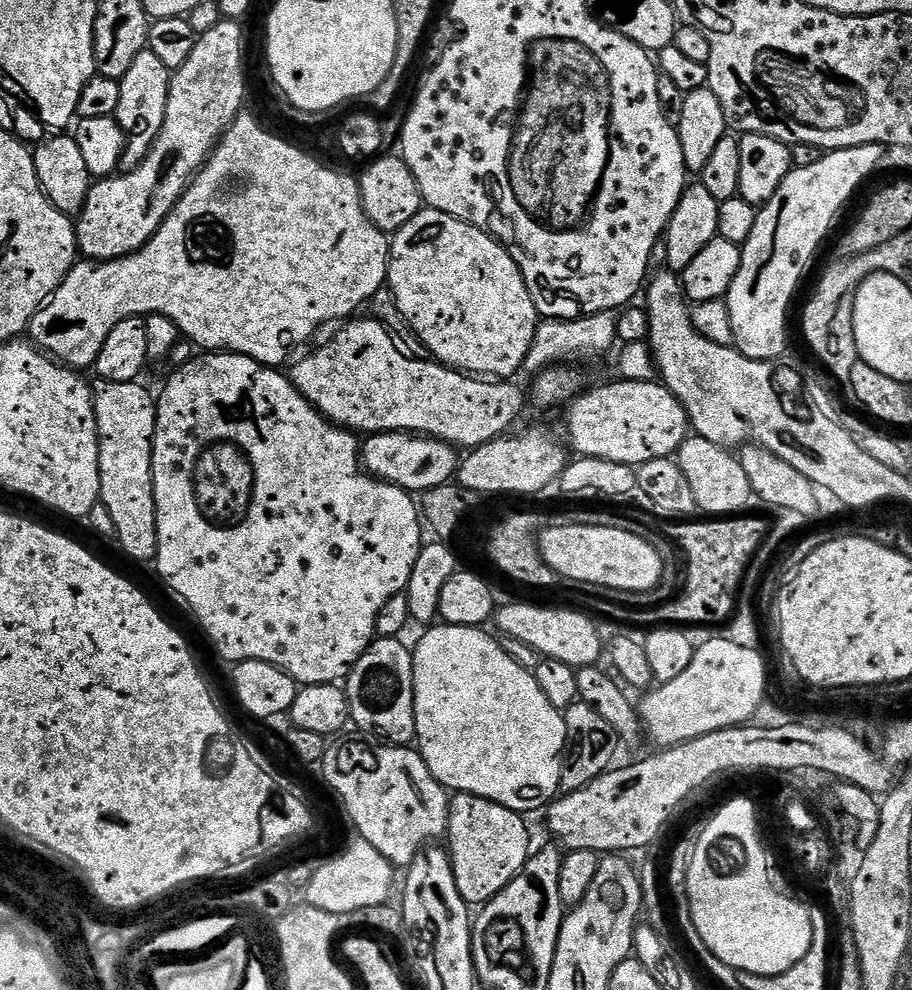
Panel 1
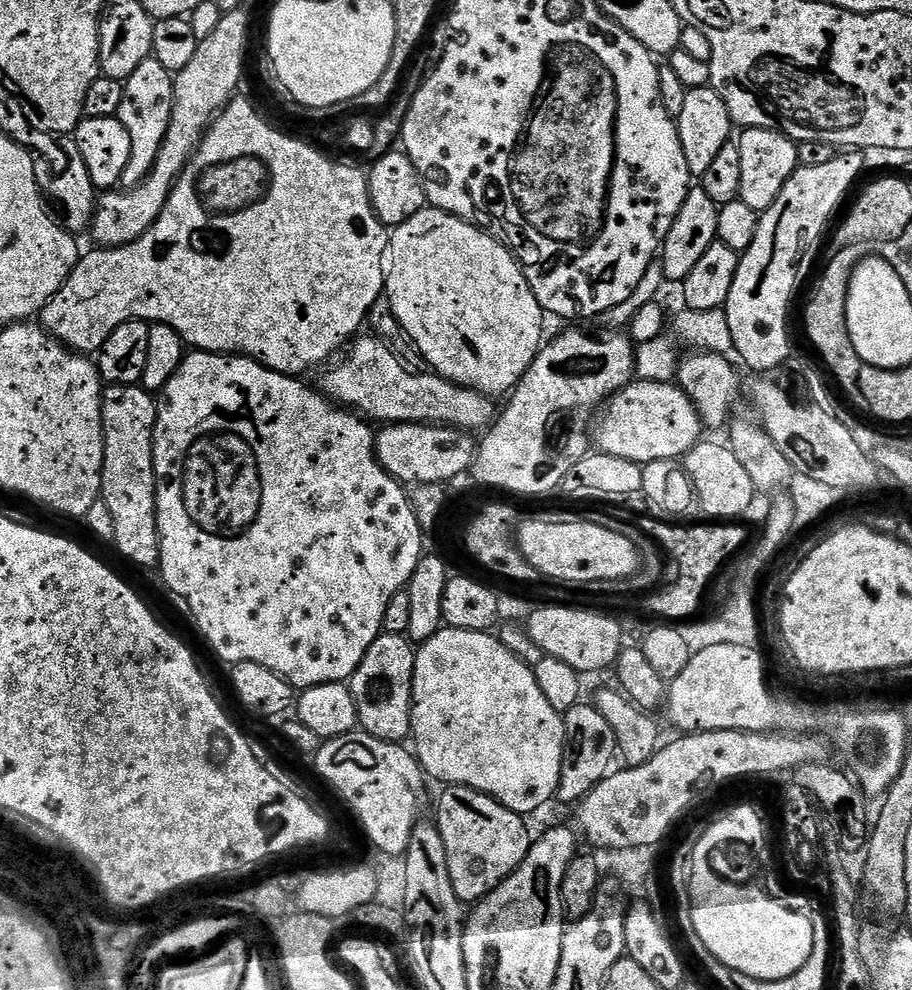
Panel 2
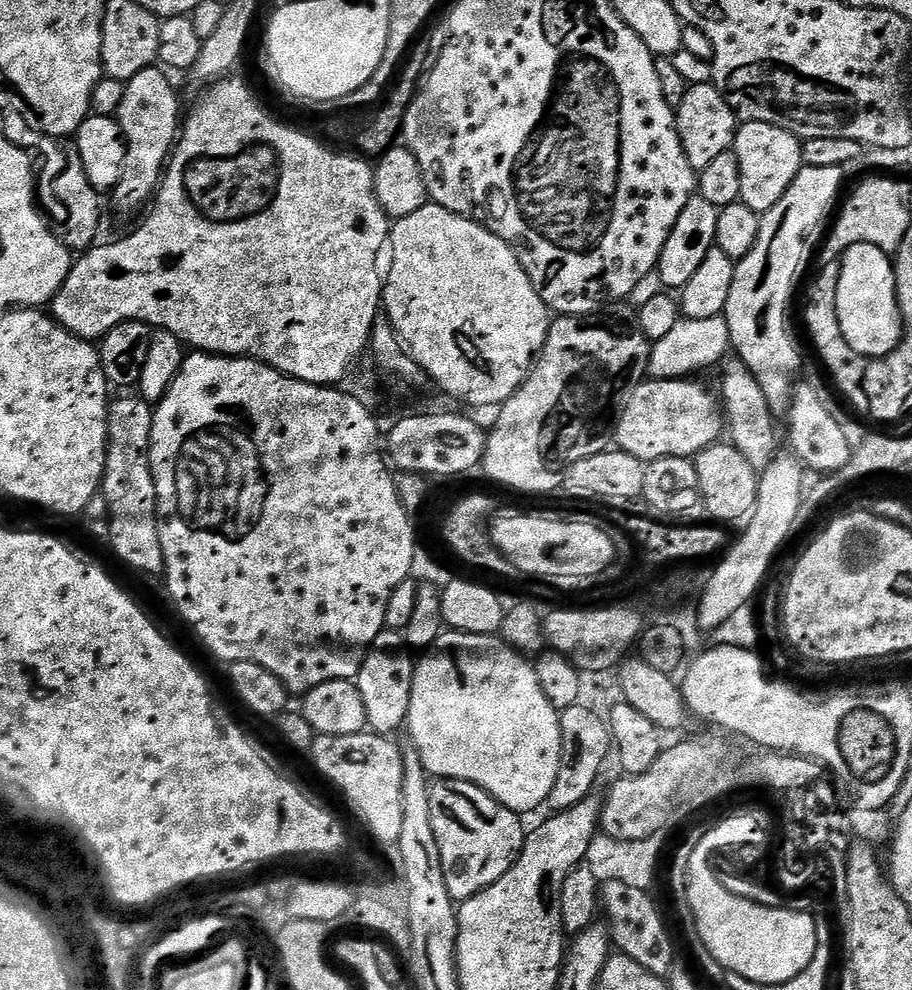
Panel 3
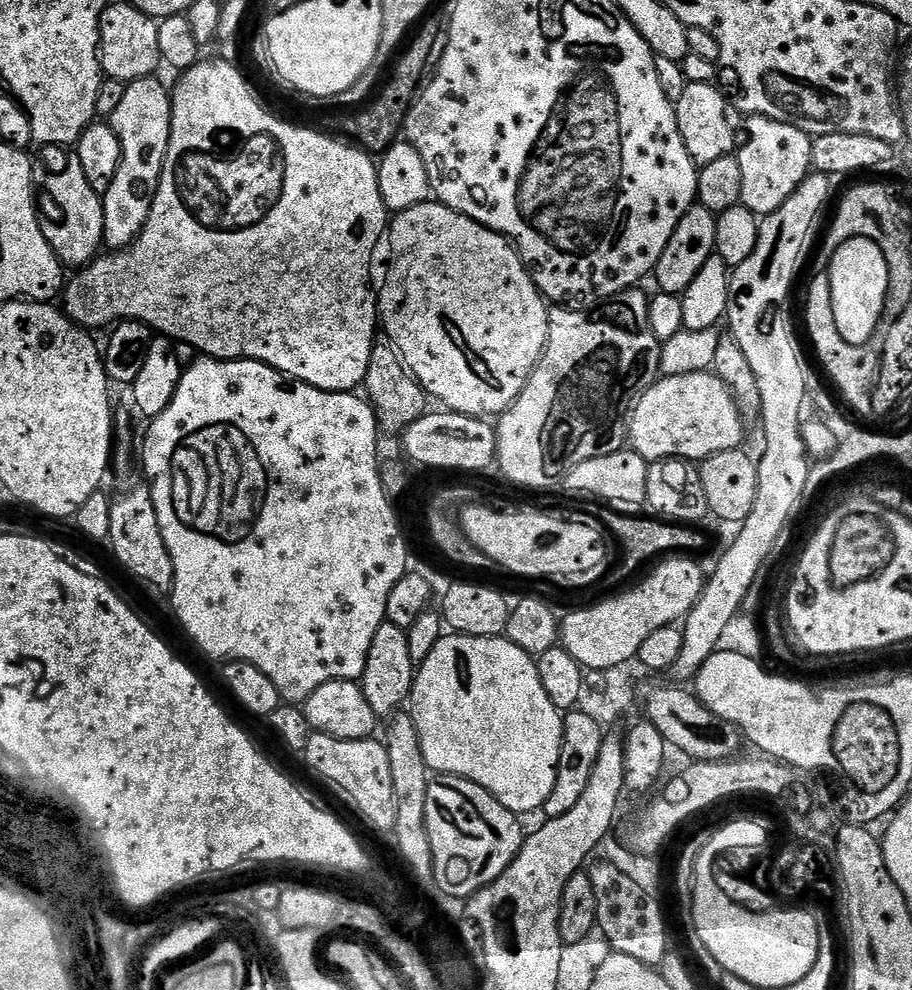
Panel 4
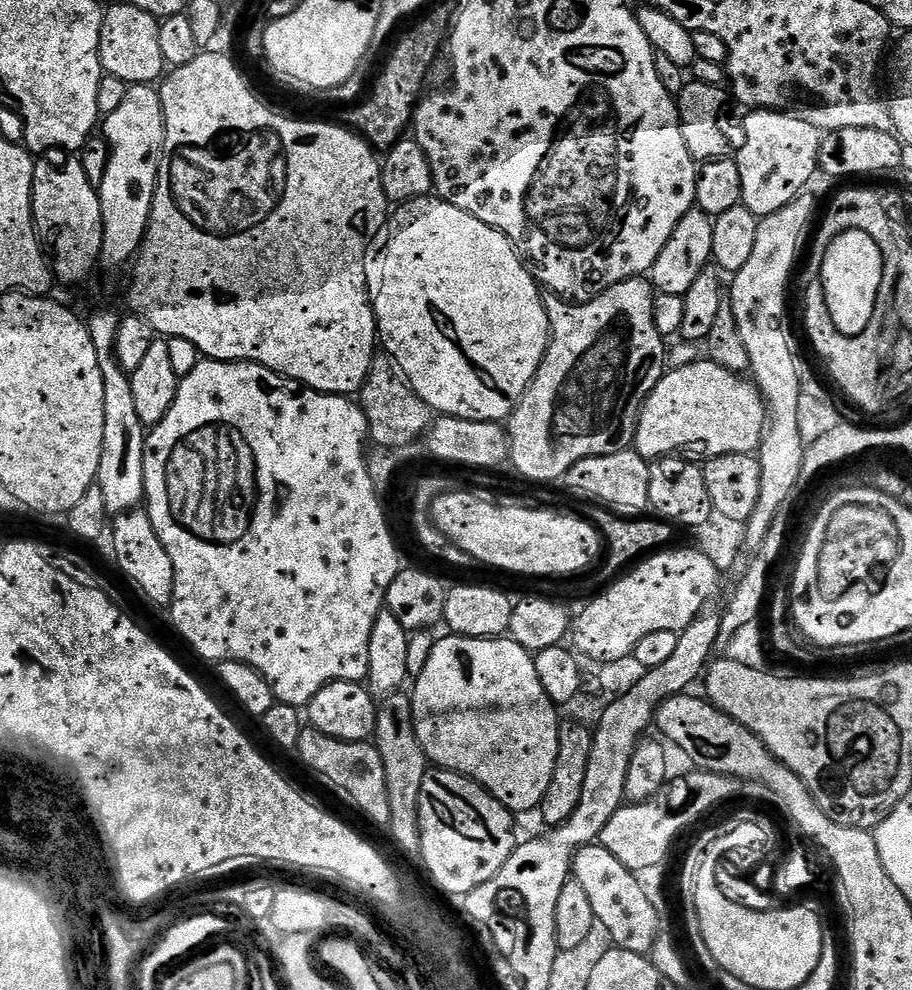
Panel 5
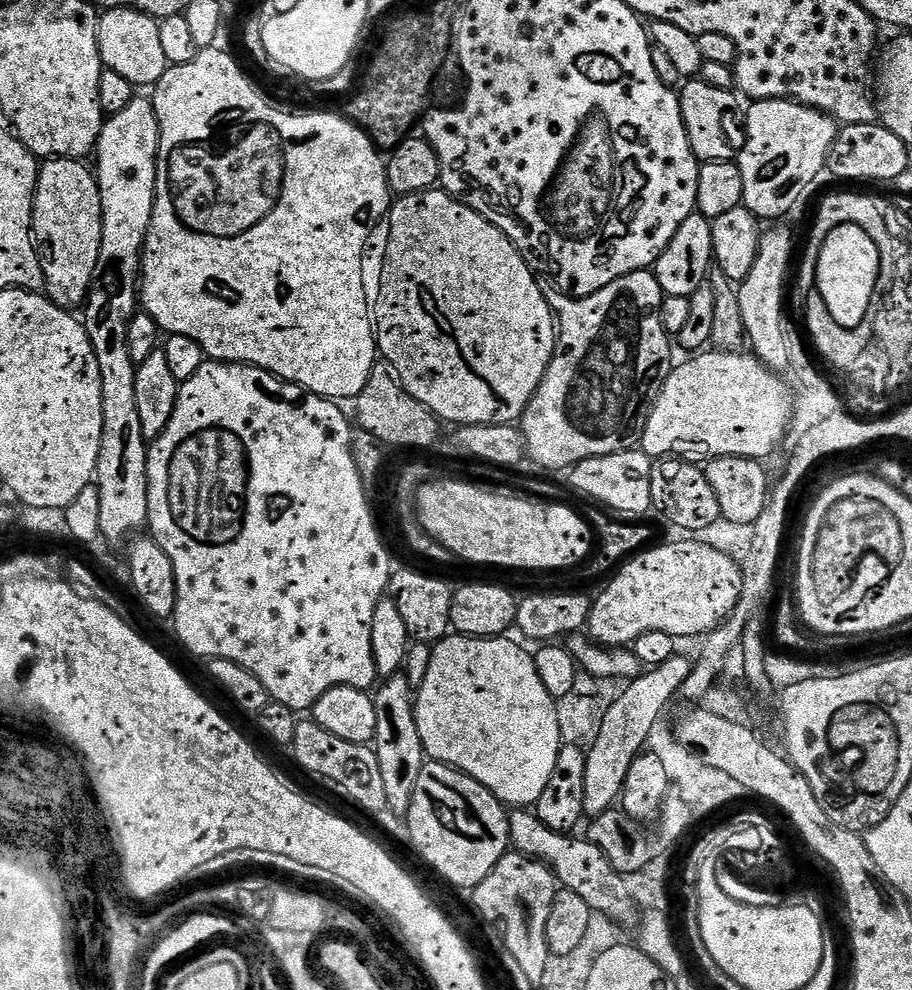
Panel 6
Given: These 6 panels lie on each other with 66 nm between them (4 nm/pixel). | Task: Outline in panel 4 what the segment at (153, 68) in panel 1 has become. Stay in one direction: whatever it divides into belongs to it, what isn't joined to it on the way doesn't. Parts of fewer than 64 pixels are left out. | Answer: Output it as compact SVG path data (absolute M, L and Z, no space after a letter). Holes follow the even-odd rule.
M147 76L127 81L128 89L122 97L118 110L110 117L110 125L118 142L121 143L121 160L110 182L109 189L102 196L104 202L104 242L108 250L127 250L138 239L146 226L146 218L150 218L150 210L154 206L154 198L158 190L158 182L162 178L162 170L166 162L166 154L170 146L170 130L172 129L172 93L169 85L164 85L160 78Z

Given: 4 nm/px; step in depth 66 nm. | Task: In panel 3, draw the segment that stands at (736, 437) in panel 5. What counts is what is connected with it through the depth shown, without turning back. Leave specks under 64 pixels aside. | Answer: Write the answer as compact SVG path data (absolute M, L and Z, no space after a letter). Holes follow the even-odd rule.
M645 379L632 391L626 403L619 409L618 419L614 424L614 440L619 451L634 454L638 459L651 462L663 456L695 457L697 452L708 448L721 439L722 412L718 400L712 397L700 384L692 384L691 379L653 380Z

